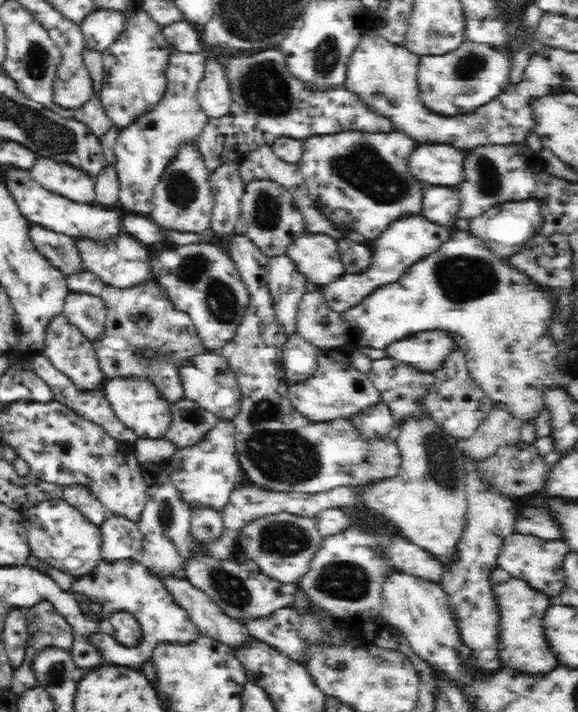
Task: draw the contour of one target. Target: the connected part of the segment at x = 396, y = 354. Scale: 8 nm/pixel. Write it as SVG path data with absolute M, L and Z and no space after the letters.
M433 329L386 345L388 357L421 375L436 375L445 368L448 358L461 348L457 335L450 330Z

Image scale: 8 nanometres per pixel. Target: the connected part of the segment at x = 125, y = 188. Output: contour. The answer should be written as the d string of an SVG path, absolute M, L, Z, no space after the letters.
M174 50L168 64L167 91L156 112L138 119L131 127L121 129L113 146L116 167L118 206L136 213L152 212L153 190L165 164L172 158L177 144L195 140L206 126L209 116L198 100L198 88L204 78L207 59L204 51L182 52Z

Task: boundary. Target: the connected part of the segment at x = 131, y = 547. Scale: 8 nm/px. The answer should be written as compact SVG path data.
M110 513L100 524L102 529L102 557L108 560L136 557L143 550L144 535L135 520Z

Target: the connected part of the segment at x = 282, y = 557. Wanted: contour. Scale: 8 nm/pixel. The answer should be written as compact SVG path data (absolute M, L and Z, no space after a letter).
M288 513L251 520L240 533L239 546L242 546L246 556L254 559L268 576L285 584L298 584L310 572L312 560L324 538L315 517Z

